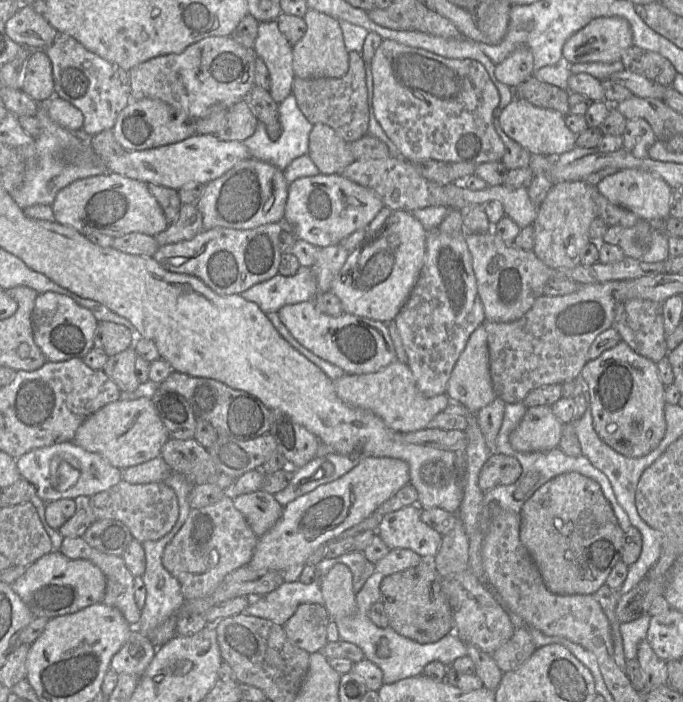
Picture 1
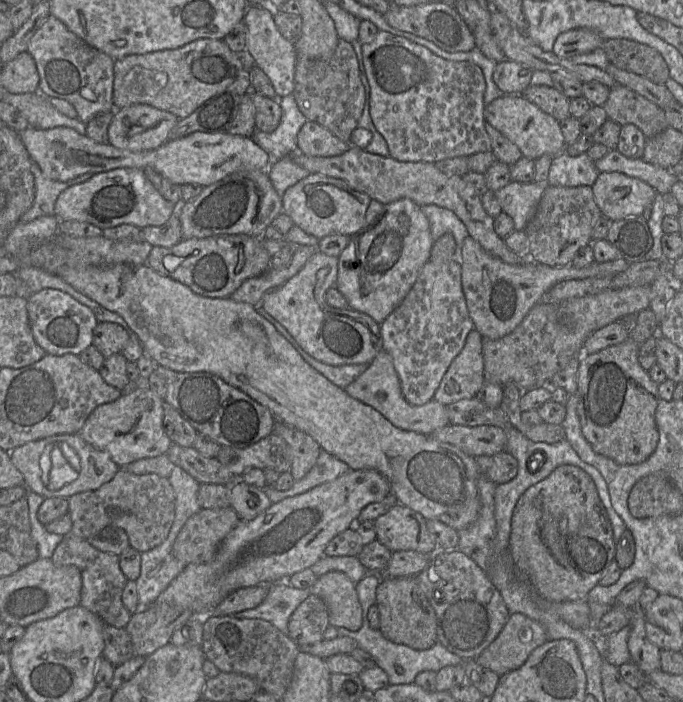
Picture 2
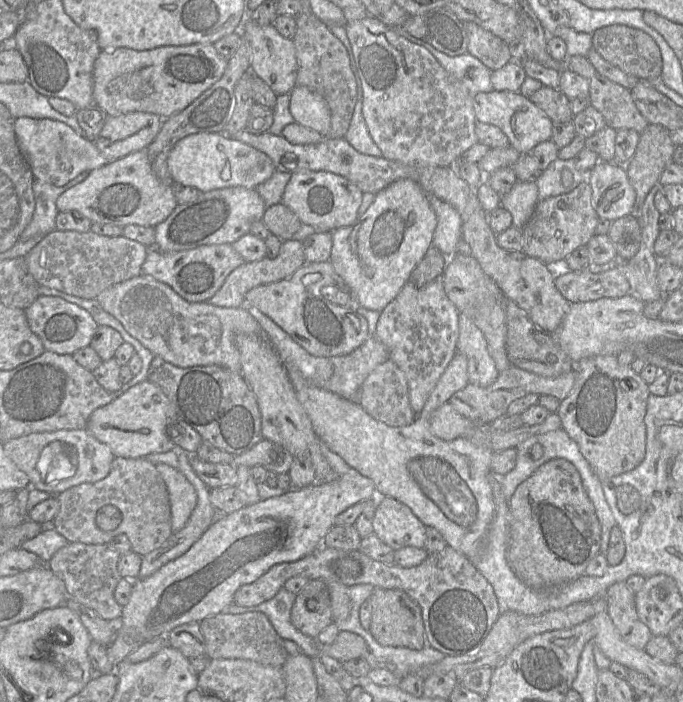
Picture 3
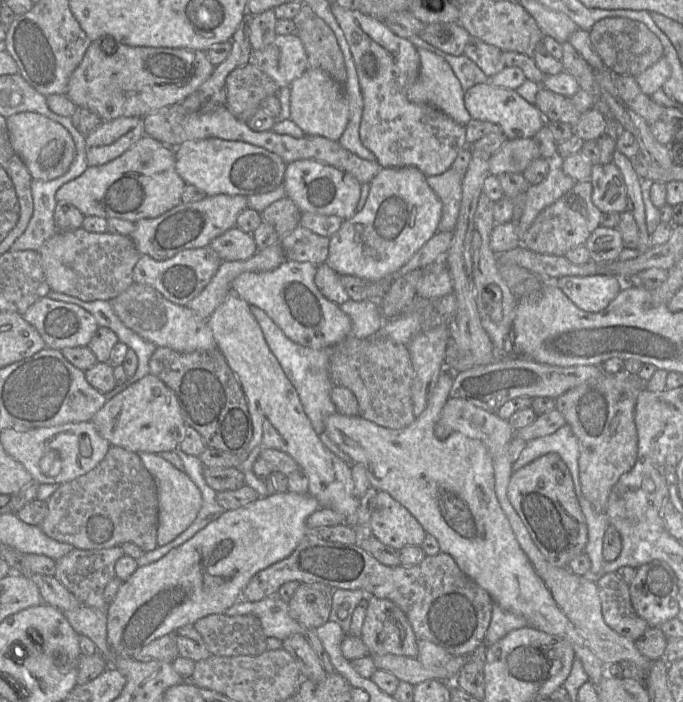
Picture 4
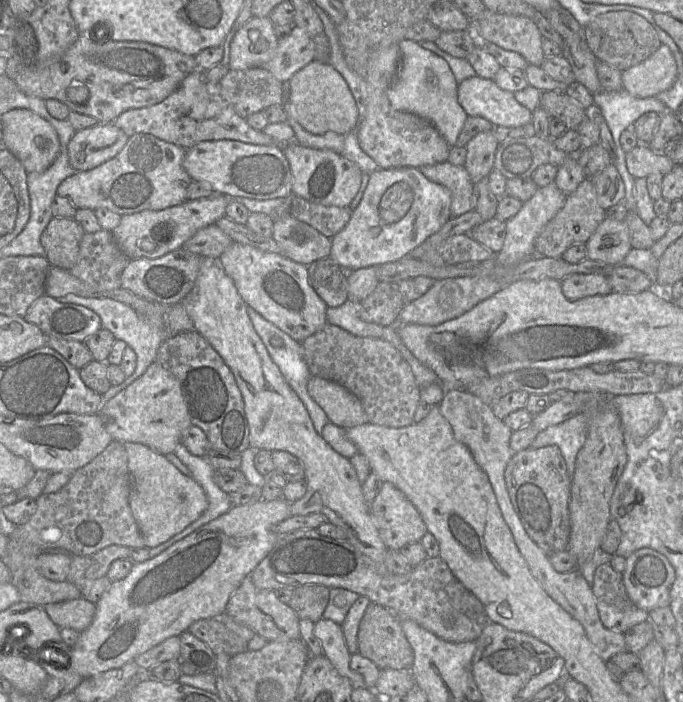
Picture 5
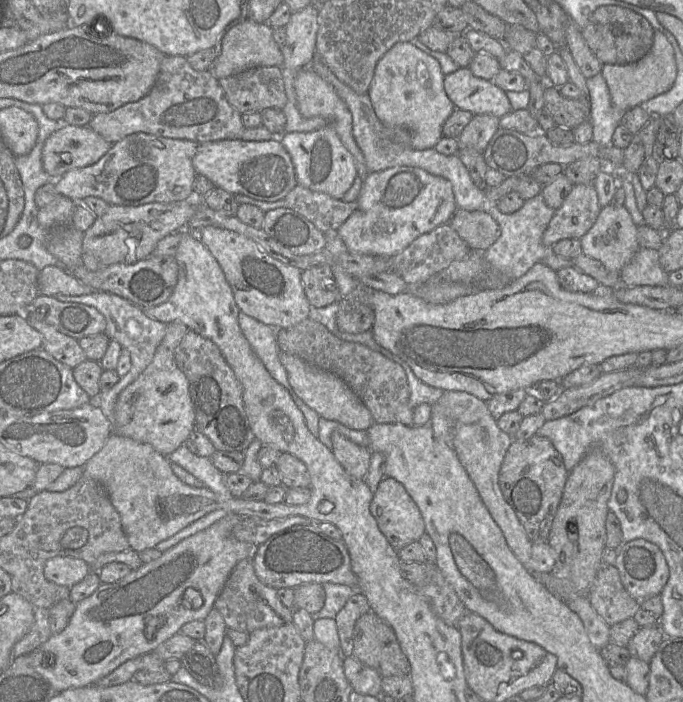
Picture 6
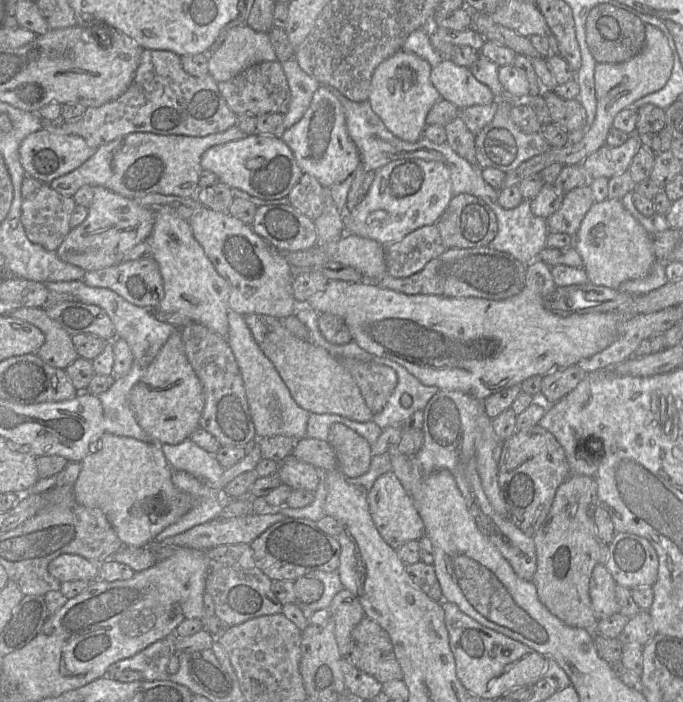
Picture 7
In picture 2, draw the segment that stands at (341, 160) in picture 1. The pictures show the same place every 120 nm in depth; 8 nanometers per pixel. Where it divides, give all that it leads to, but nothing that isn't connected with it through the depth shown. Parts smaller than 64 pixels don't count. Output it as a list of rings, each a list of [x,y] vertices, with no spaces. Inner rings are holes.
[[[307,121],[297,135],[299,151],[308,156],[338,156],[346,152],[350,145],[341,141],[325,127],[311,121]]]

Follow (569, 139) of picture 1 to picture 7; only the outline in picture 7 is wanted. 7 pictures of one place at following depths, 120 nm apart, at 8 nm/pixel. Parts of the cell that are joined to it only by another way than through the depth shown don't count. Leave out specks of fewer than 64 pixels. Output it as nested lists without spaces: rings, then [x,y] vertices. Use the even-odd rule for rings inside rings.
[[[442,60],[433,67],[430,80],[441,98],[459,109],[498,100],[488,86],[473,76],[469,67],[458,66],[452,60]]]

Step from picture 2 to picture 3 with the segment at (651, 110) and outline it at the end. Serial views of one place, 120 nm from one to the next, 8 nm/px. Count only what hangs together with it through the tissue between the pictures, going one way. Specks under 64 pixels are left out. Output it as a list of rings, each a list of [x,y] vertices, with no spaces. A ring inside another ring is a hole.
[[[571,56],[563,62],[564,68],[586,78],[589,82],[589,100],[615,130],[632,129],[641,133],[648,122],[636,107],[630,90],[602,76],[585,56]]]

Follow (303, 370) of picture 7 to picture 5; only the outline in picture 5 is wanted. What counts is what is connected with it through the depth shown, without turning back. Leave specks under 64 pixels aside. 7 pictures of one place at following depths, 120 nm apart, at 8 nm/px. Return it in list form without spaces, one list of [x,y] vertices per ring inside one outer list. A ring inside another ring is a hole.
[[[312,375],[307,391],[333,424],[348,429],[369,422],[359,398],[340,384]]]

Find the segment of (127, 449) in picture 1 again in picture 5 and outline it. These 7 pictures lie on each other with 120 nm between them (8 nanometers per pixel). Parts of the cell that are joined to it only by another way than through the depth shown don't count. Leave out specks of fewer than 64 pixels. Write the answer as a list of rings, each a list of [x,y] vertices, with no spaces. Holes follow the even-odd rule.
[[[157,361],[152,362],[146,371],[124,390],[103,403],[98,414],[113,441],[144,444],[161,455],[173,453],[176,446],[182,443],[185,431],[192,425],[180,383]]]

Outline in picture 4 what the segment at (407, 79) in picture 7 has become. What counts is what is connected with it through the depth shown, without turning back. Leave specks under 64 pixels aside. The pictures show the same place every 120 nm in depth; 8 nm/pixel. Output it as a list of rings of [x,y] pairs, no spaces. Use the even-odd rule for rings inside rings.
[[[416,49],[420,57],[420,73],[408,90],[407,99],[413,103],[432,105],[458,124],[466,126],[472,117],[464,104],[465,91],[451,66],[433,52]]]

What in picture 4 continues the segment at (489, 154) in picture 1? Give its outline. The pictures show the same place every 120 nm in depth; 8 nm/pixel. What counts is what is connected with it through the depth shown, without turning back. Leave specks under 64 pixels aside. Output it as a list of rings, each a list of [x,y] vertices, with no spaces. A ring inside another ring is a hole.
[[[337,3],[331,10],[349,45],[356,66],[364,108],[360,122],[359,136],[362,144],[374,153],[376,161],[383,168],[416,167],[426,176],[440,175],[452,167],[458,153],[468,146],[466,126],[458,124],[447,114],[429,104],[413,103],[407,99],[409,88],[420,73],[420,57],[409,39],[397,36],[384,21],[349,10]]]

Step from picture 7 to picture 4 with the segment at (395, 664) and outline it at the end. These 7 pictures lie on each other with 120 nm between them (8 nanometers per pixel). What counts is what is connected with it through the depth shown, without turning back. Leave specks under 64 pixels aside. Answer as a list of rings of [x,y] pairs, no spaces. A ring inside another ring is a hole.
[[[368,596],[361,639],[373,655],[417,657],[417,637],[404,612],[391,600]]]

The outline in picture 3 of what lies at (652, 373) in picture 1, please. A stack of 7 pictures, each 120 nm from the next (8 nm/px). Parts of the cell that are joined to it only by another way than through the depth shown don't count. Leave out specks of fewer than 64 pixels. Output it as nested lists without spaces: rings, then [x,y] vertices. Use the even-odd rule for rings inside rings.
[[[599,355],[585,358],[574,364],[575,382],[570,394],[560,401],[557,414],[561,428],[574,440],[583,457],[601,482],[619,474],[632,471],[645,458],[645,415],[650,395],[649,385],[630,366],[618,363],[617,355]]]

